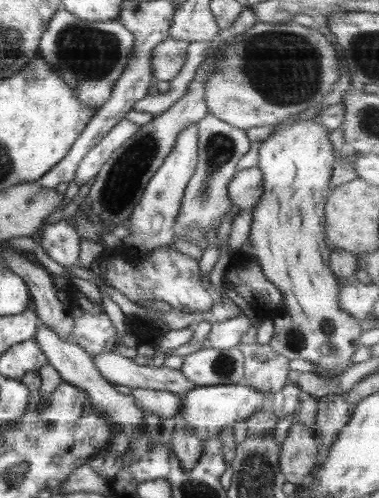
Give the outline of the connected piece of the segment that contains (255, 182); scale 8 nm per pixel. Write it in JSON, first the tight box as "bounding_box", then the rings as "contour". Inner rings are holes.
{"bounding_box":[227,166,263,211],"contour":[[[257,166],[238,171],[227,188],[228,198],[240,211],[252,211],[262,191],[263,174]]]}

